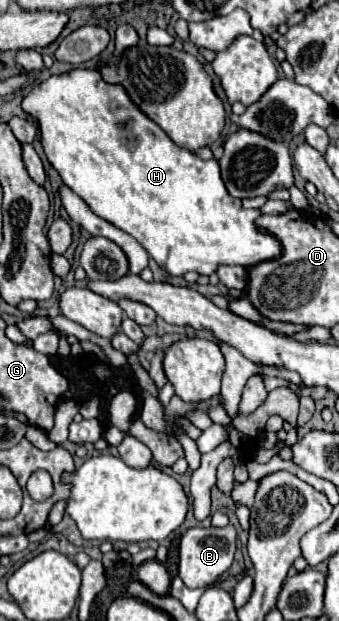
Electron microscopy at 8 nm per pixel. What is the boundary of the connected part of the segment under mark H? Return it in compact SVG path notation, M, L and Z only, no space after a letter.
M73 69L69 75L67 73L65 75L51 75L47 81L33 87L33 91L23 99L23 109L37 119L37 123L41 127L41 145L43 145L43 151L47 155L47 161L57 169L63 183L67 187L71 187L79 197L83 197L83 201L87 201L87 205L91 207L93 213L97 213L105 221L113 223L115 227L119 227L125 233L129 233L131 237L135 237L147 249L147 253L155 259L155 263L159 267L163 267L169 275L185 275L187 271L195 271L199 275L211 275L211 273L217 271L219 265L241 265L241 267L251 269L253 265L257 265L261 261L277 259L281 255L281 243L271 233L259 231L259 227L255 225L255 219L261 215L261 211L259 209L245 209L241 205L241 199L235 199L235 197L229 195L229 191L223 185L221 173L219 173L219 163L215 159L205 161L205 159L197 157L195 153L177 147L163 133L163 129L159 129L159 125L155 125L147 115L139 113L139 109L135 109L135 105L131 105L129 95L123 93L123 89L119 89L119 85L107 85L101 79L99 71L95 71L95 69Z

